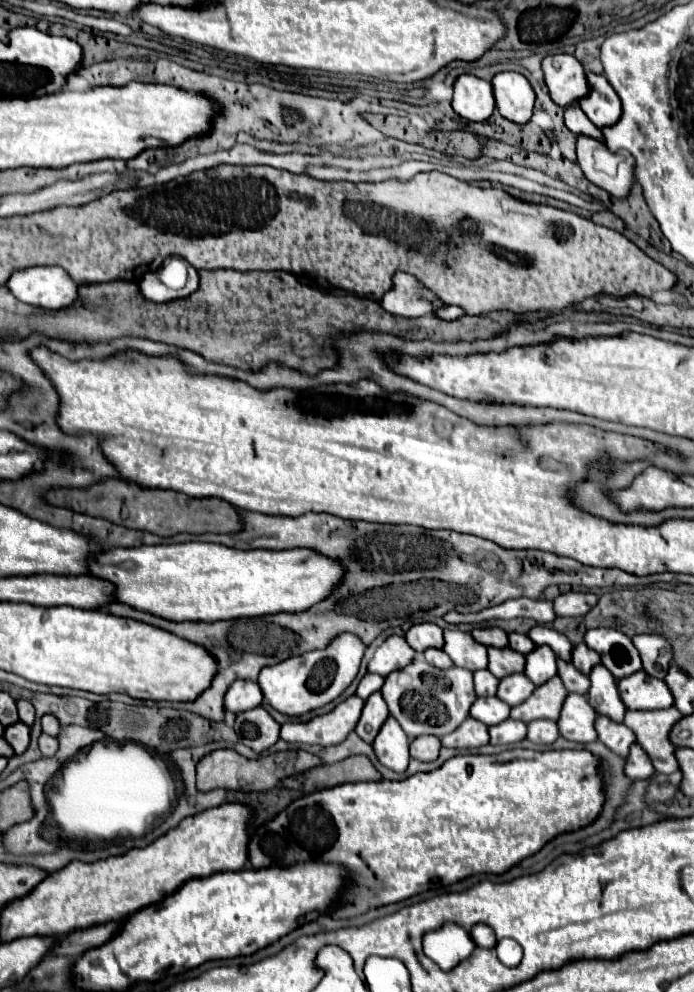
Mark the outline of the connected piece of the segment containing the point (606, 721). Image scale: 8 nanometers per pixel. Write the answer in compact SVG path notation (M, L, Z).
M599 715L595 721L595 729L599 733L599 739L617 755L627 757L629 745L635 743L635 733L625 723L615 723L605 715Z

